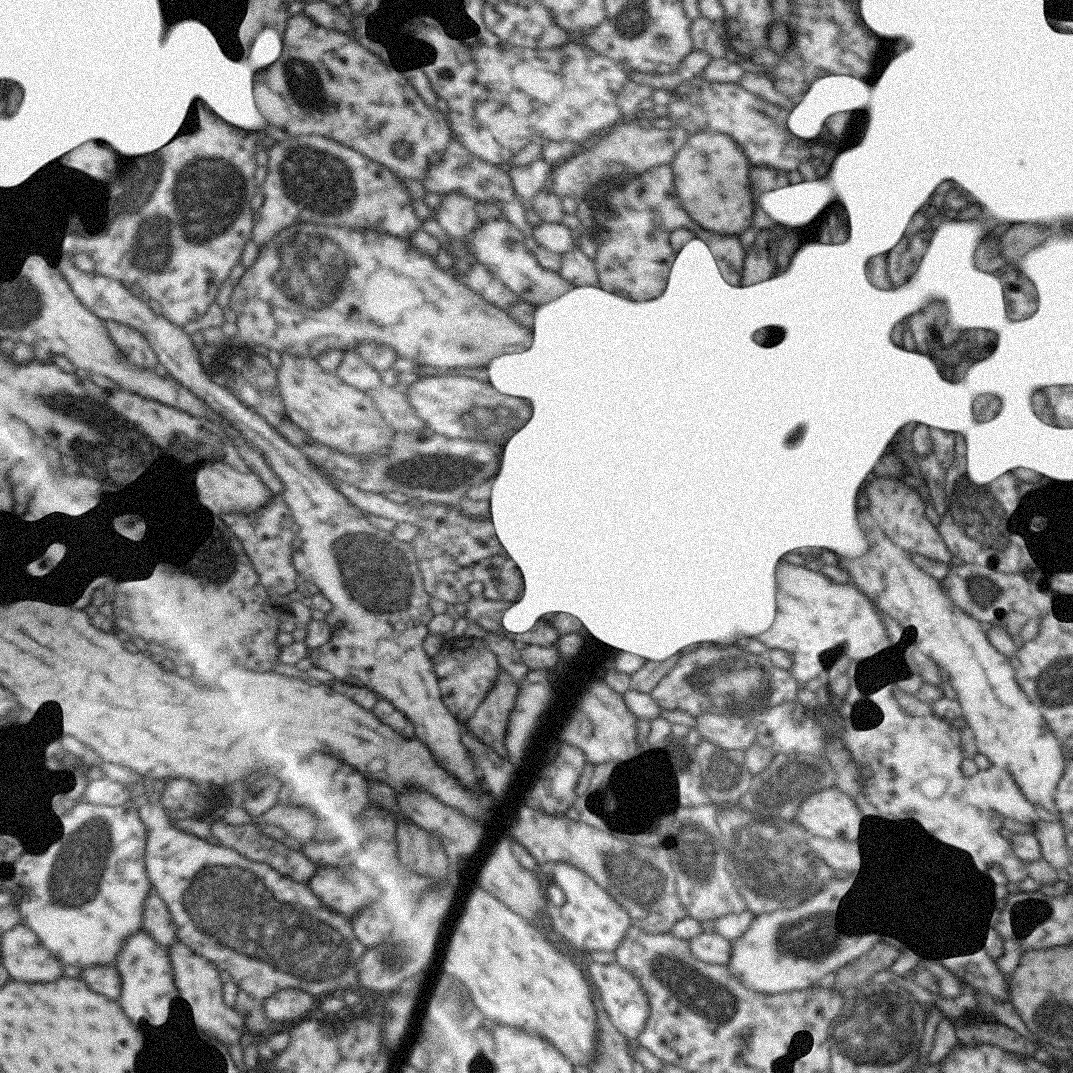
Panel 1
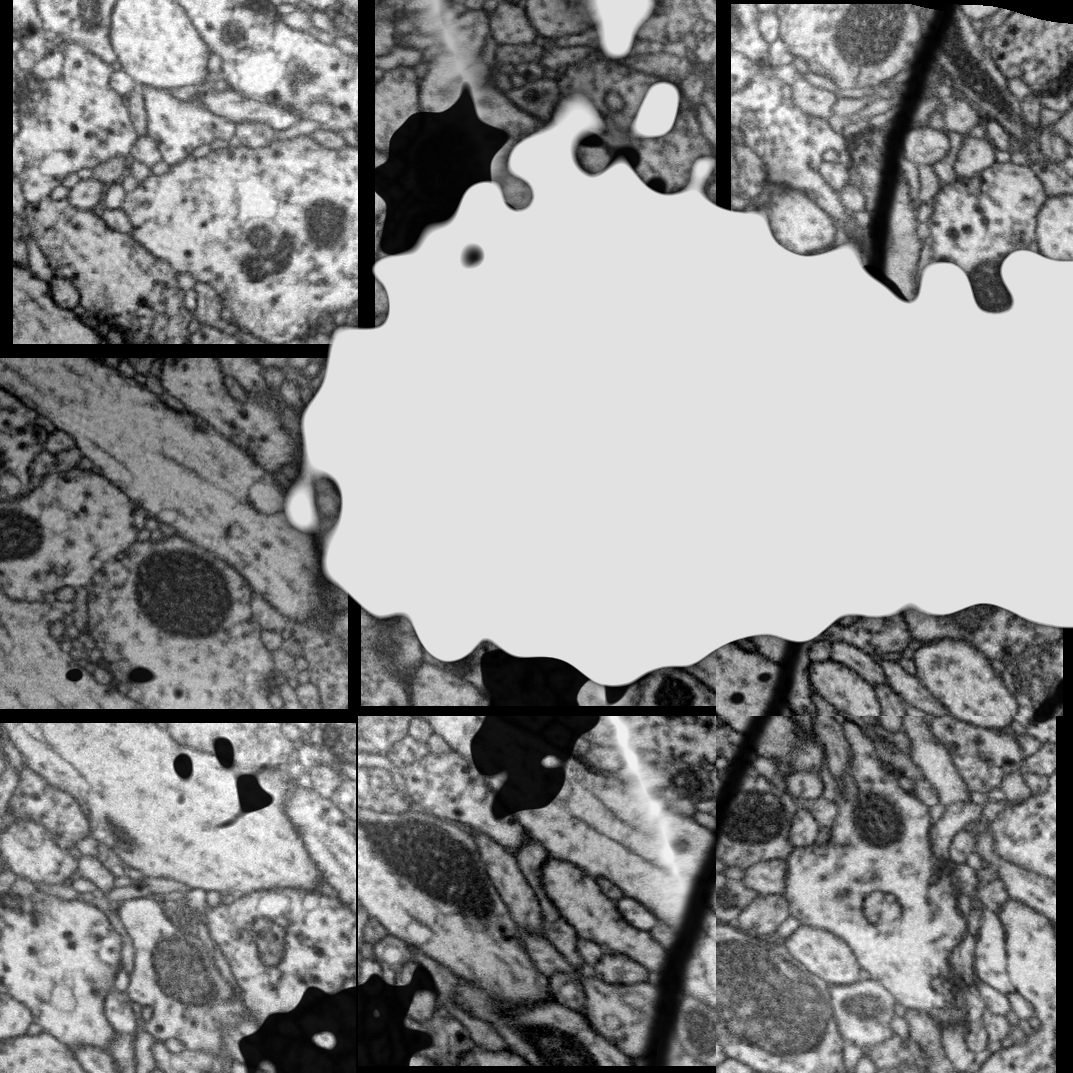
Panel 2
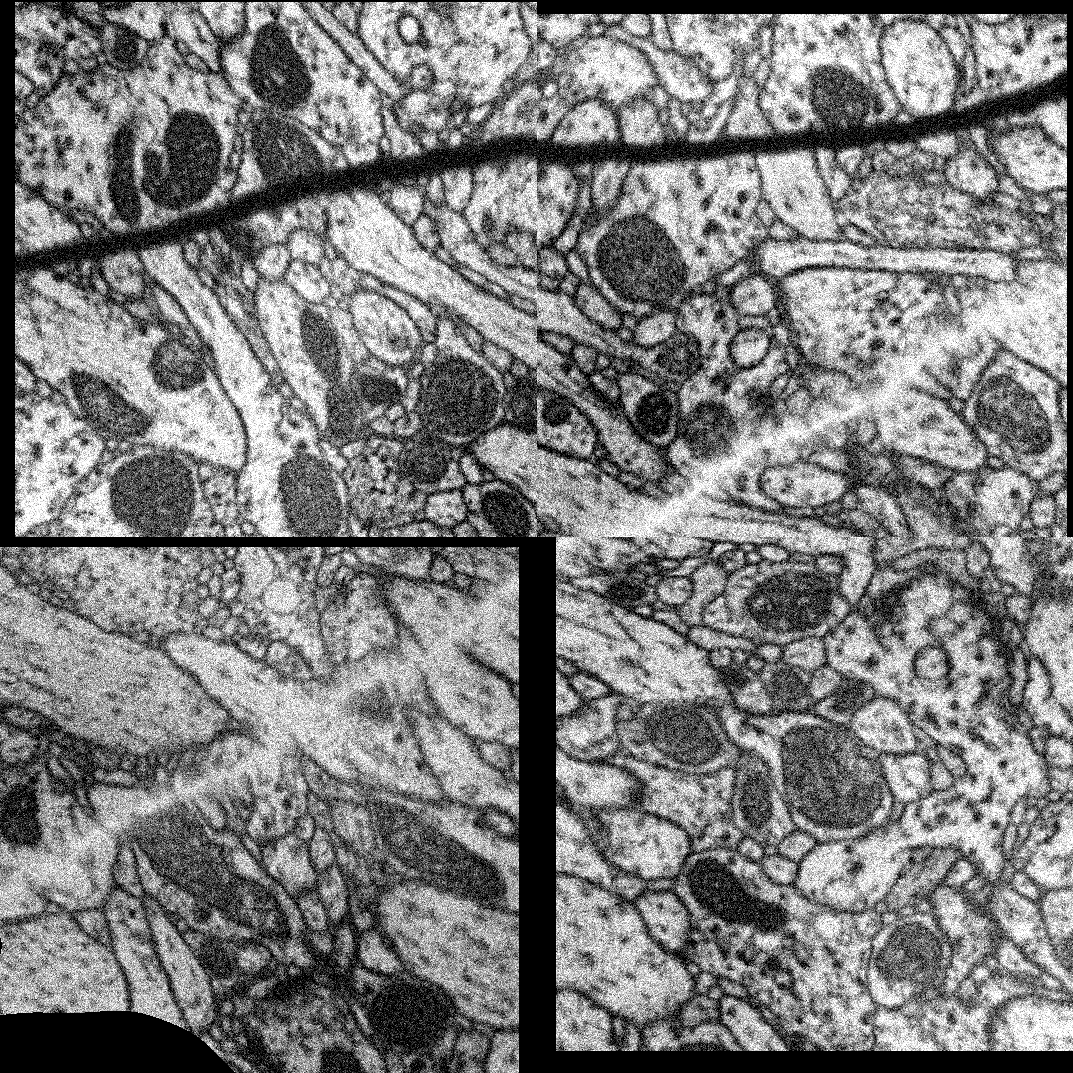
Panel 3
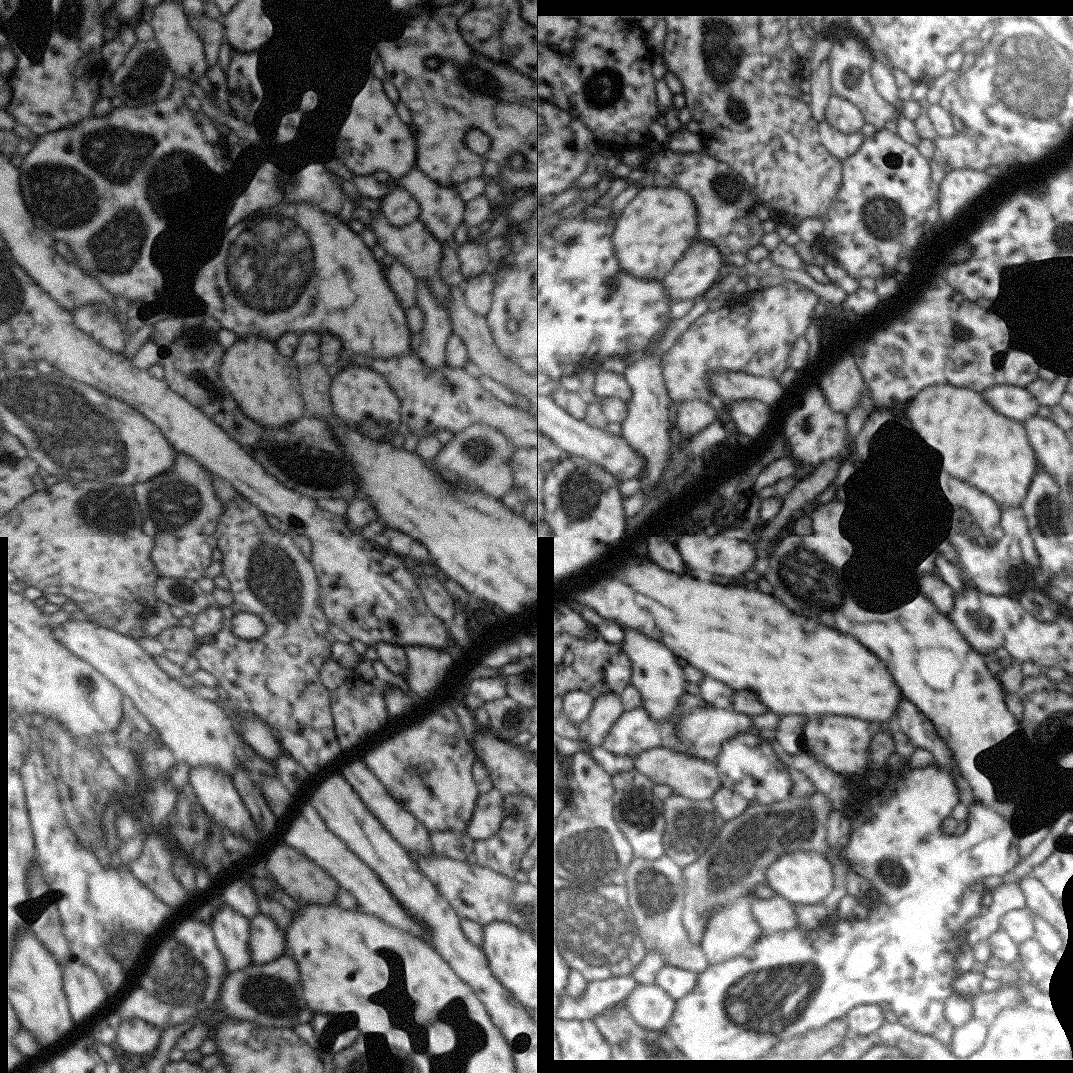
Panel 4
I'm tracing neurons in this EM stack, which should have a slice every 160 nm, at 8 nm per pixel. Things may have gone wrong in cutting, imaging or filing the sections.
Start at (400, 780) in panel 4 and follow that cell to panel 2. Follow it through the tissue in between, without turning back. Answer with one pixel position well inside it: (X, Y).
(572, 891)

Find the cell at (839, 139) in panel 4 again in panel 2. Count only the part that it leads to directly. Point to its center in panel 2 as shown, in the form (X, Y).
(977, 153)

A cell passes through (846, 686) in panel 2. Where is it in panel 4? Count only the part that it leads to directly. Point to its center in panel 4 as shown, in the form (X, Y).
(708, 545)

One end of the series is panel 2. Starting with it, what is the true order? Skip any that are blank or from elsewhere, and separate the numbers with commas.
2, 3, 1, 4

